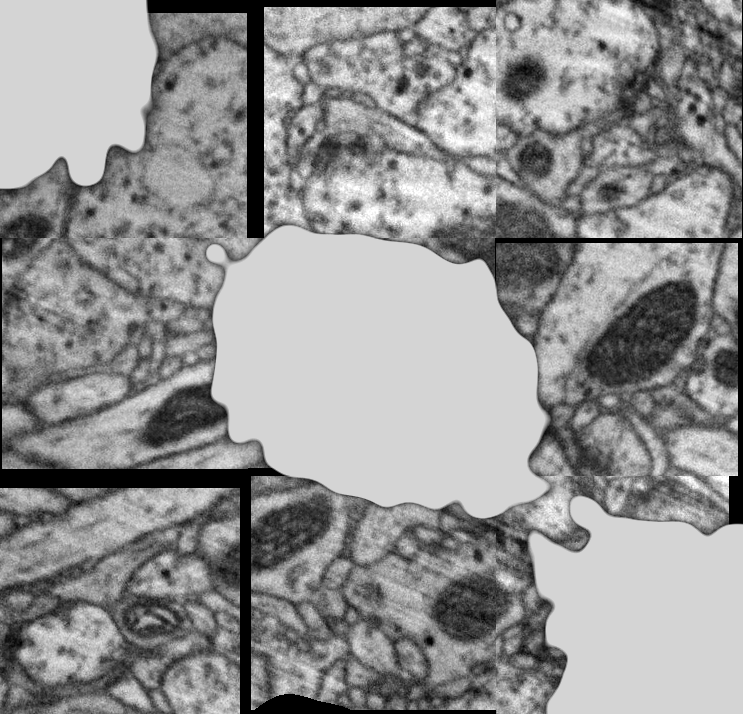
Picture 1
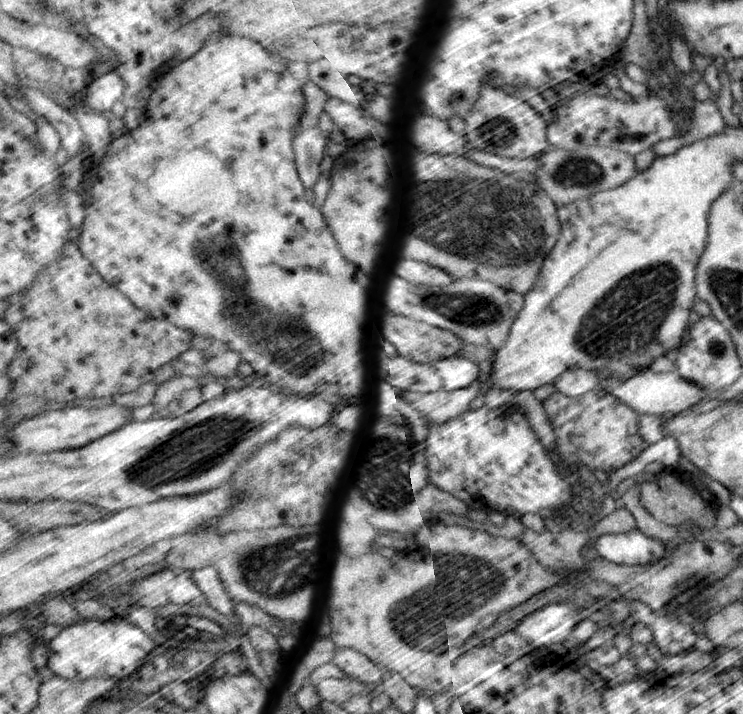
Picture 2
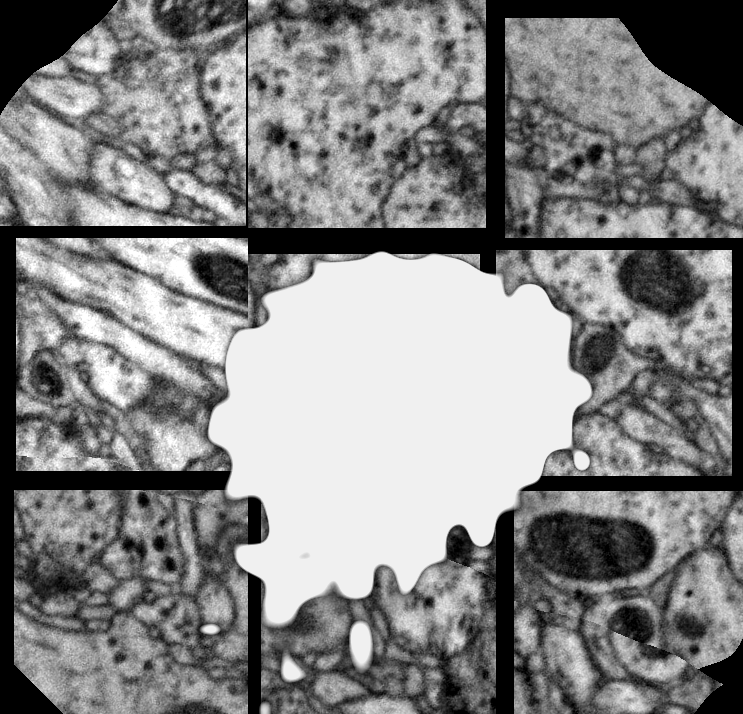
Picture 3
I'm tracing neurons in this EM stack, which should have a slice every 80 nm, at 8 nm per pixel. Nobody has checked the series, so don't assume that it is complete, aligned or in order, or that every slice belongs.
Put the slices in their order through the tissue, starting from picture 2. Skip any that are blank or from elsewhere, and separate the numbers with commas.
2, 1, 3

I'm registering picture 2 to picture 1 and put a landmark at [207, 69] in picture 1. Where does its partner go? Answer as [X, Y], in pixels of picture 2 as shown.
[228, 75]

